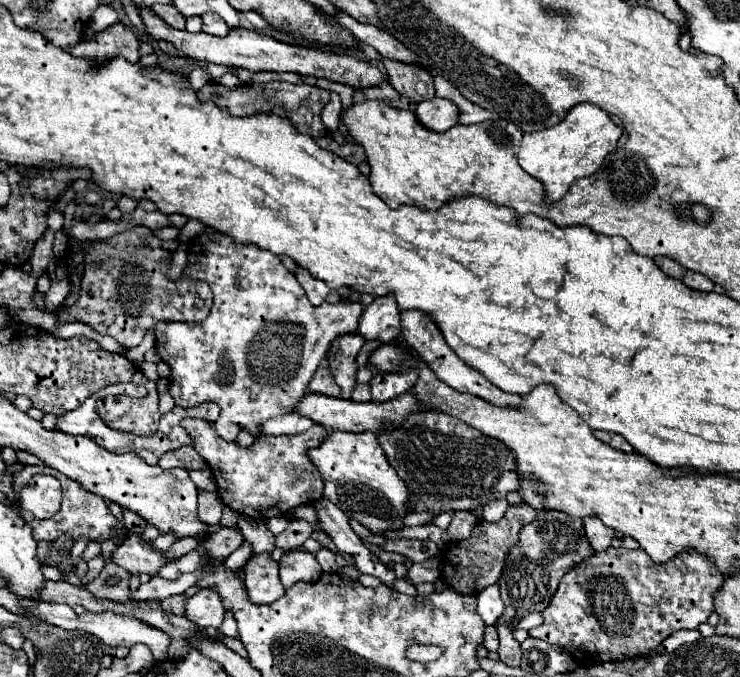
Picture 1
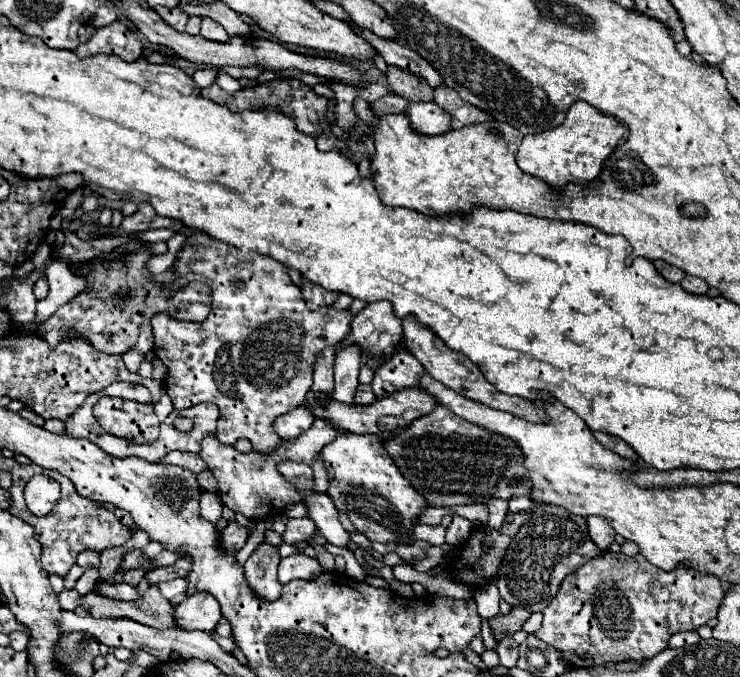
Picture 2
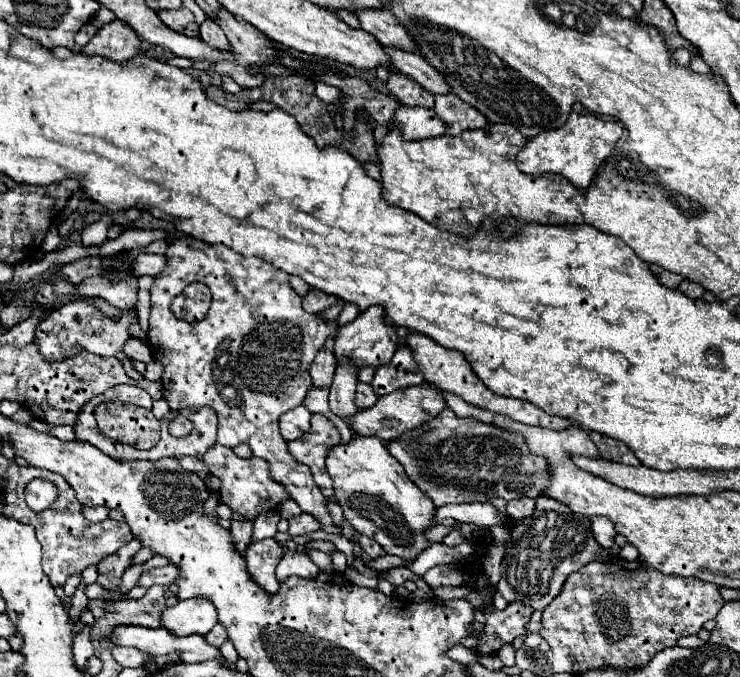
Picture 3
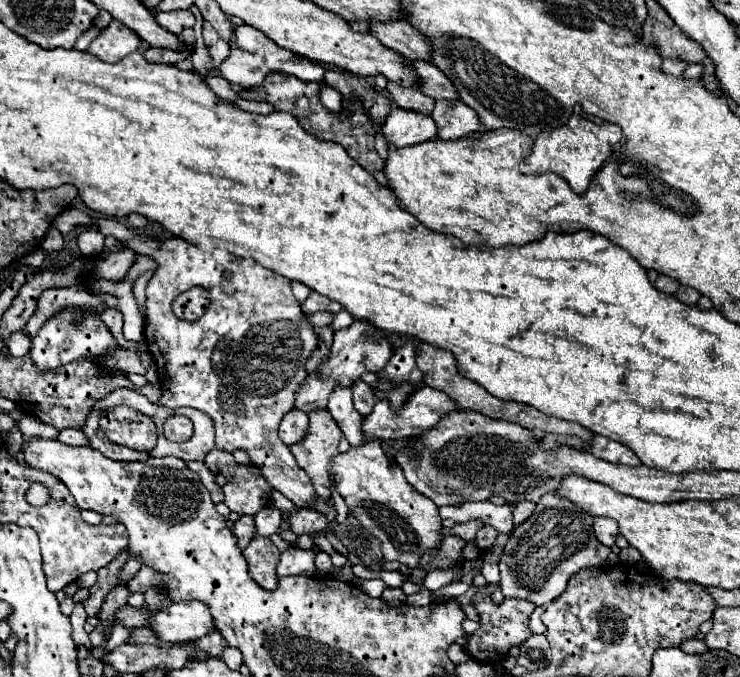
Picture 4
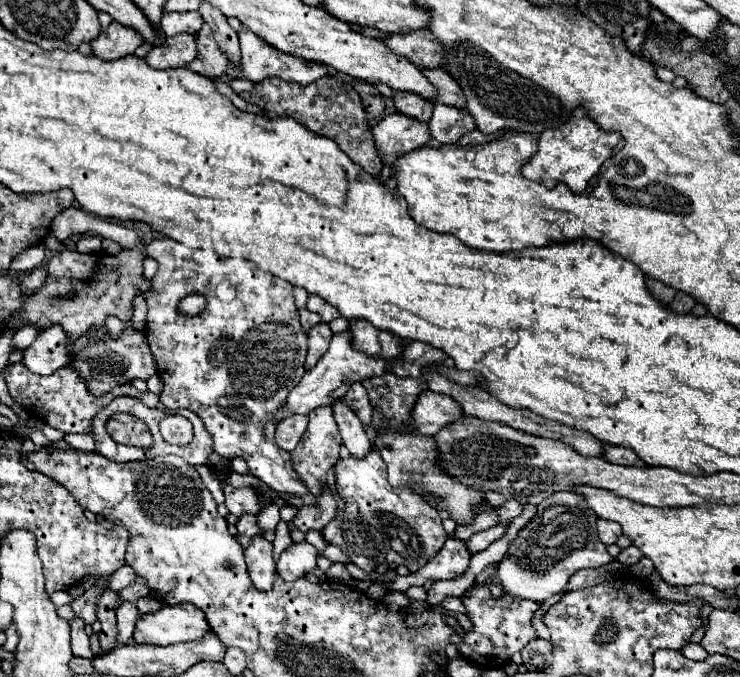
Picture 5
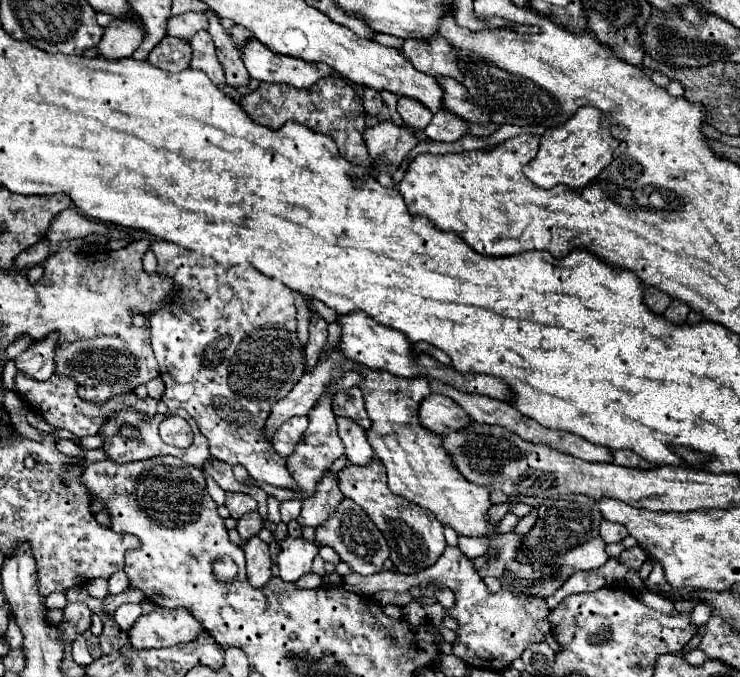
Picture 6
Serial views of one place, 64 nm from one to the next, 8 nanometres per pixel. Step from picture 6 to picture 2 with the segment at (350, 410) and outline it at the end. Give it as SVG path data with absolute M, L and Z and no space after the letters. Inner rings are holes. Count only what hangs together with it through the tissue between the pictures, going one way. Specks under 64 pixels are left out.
M358 384L356 396L354 396L354 404L372 404L376 400L370 384Z

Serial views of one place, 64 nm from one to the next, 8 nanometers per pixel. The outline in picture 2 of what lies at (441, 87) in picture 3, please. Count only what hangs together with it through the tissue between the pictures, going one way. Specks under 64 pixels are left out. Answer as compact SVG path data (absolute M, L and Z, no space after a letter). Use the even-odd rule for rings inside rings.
M348 22L348 24L350 24L350 28L352 28L358 36L366 38L366 40L372 44L372 48L380 52L380 56L386 60L386 64L400 66L400 68L404 68L404 70L408 70L408 72L412 72L412 74L416 74L416 76L428 80L428 84L430 84L432 88L436 88L436 86L442 84L442 78L436 74L436 70L434 70L420 54L412 52L410 48L404 48L404 46L398 44L396 40L384 40L384 38L376 36L374 32L368 32L368 30L364 30L364 28L358 28L358 26L352 24L352 22Z

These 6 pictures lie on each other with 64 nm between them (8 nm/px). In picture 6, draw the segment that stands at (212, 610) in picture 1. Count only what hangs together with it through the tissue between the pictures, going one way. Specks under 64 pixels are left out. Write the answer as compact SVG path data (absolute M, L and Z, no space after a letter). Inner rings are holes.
M156 608L152 614L142 614L134 622L130 630L130 644L134 648L168 648L182 642L192 642L200 632L204 632L204 626L186 608Z

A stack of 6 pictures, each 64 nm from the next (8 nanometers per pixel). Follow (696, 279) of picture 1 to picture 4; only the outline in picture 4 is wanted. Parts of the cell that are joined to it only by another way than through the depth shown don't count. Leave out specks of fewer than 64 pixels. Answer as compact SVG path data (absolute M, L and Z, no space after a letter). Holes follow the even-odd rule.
M680 286L680 288L678 288L678 292L676 292L676 298L678 298L680 302L684 302L684 304L696 304L696 302L698 302L698 298L700 298L700 294L696 294L696 292L694 292L694 288Z

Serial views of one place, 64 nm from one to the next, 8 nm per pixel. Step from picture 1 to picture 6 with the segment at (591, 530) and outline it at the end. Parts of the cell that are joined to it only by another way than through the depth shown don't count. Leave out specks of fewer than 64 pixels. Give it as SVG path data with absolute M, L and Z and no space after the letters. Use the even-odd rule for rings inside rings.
M602 520L600 522L600 536L606 544L612 544L612 542L620 542L624 536L628 536L628 530L620 524L614 524L614 522L608 522L608 520Z

